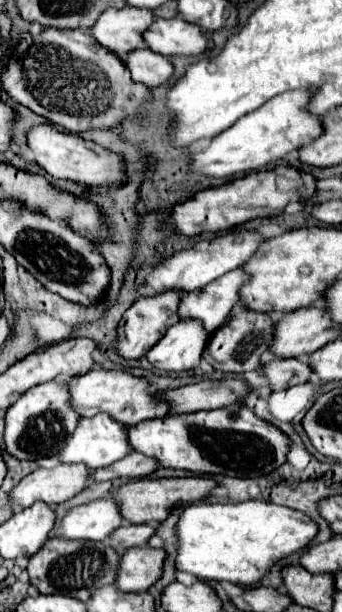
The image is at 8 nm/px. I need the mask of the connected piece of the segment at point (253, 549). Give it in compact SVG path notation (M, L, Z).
M247 500L239 504L209 504L197 502L189 504L177 524L179 550L177 550L177 570L195 574L201 580L229 580L243 586L253 586L261 582L271 566L299 550L303 550L319 532L319 526L305 516L287 506L277 506L273 502Z

